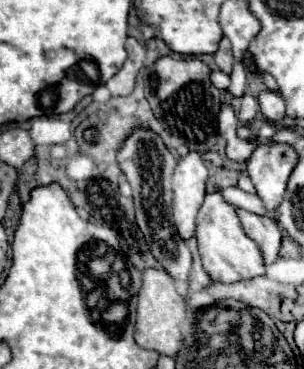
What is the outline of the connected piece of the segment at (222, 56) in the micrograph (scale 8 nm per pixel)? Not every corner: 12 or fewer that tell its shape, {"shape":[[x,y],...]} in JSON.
{"shape":[[226,37],[214,53],[214,61],[230,75],[234,57]]}

